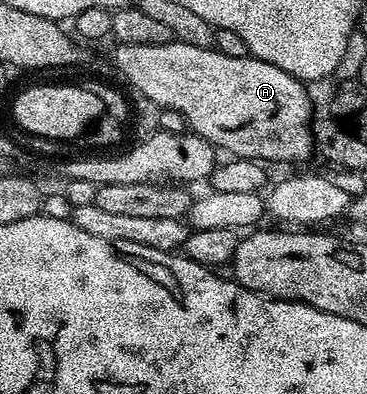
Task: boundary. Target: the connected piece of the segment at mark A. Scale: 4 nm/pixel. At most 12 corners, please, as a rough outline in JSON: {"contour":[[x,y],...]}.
{"contour":[[176,39],[113,65],[218,150],[314,156],[306,82]]}

